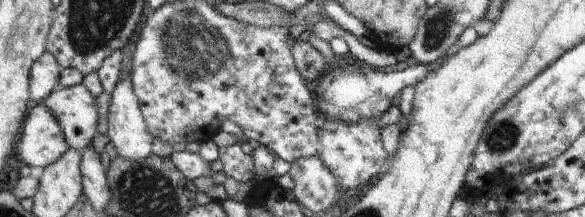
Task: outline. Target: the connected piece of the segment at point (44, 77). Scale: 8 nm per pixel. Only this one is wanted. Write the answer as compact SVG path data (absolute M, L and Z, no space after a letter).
M48 51L34 62L29 80L32 103L37 104L54 89L59 88L59 74L62 69L55 56Z

